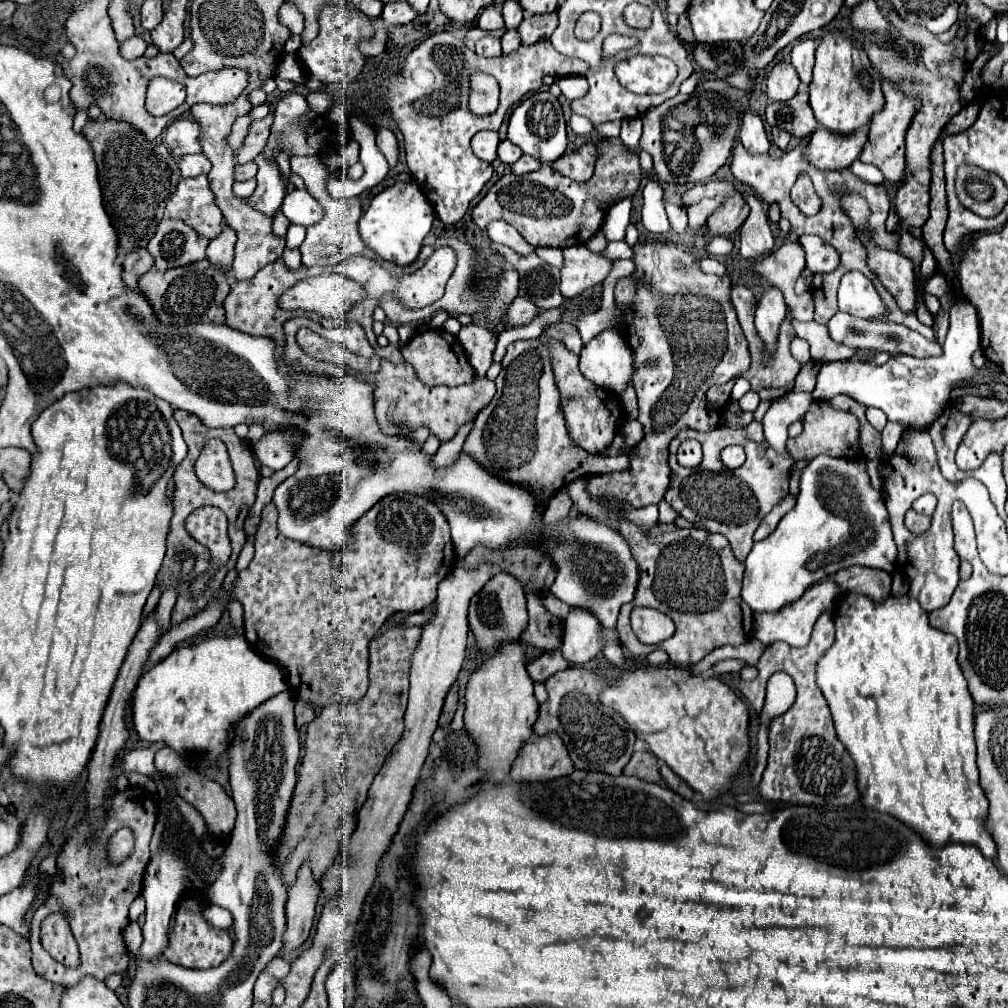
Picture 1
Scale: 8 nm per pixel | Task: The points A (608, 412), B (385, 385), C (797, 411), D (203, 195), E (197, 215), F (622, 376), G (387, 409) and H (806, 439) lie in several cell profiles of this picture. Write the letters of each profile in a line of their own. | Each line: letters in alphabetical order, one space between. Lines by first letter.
A
B G
C
D E
F
H

